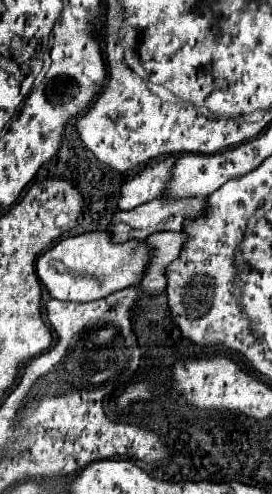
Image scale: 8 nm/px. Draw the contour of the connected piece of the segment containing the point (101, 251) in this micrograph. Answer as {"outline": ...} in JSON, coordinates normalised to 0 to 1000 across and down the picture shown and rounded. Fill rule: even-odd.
{"outline":[[[342,468],[217,488],[195,504],[136,524],[136,557],[195,605],[224,609],[349,609],[415,589],[445,589],[504,573],[548,528],[548,500],[518,488],[467,488],[452,496],[401,492],[386,468]]]}

